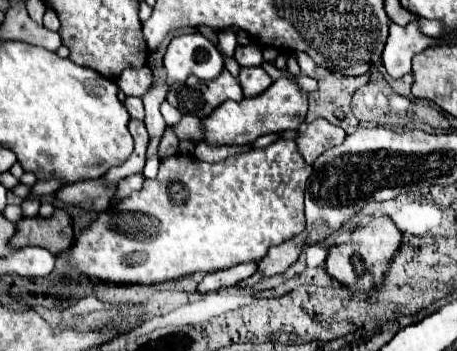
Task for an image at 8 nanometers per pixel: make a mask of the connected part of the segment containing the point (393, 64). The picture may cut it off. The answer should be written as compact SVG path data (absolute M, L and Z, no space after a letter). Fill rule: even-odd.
M417 18L407 26L389 24L389 38L383 50L383 66L391 78L401 78L411 72L411 58L421 50L439 44L439 40L425 36L419 30Z

